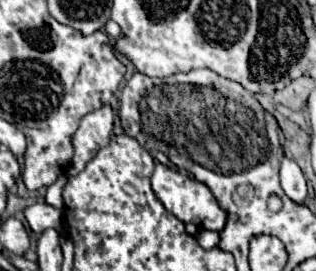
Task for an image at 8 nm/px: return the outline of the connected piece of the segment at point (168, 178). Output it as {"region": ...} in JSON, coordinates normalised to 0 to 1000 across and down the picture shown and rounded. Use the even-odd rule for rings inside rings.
{"region":[[[497,601],[491,638],[478,653],[478,683],[484,683],[484,705],[503,727],[503,742],[522,756],[522,771],[541,779],[579,823],[617,823],[630,845],[674,845],[674,852],[699,852],[699,838],[715,827],[718,790],[690,756],[661,694],[642,675],[630,675],[623,661],[598,653],[592,638],[547,631],[528,609]]]}

